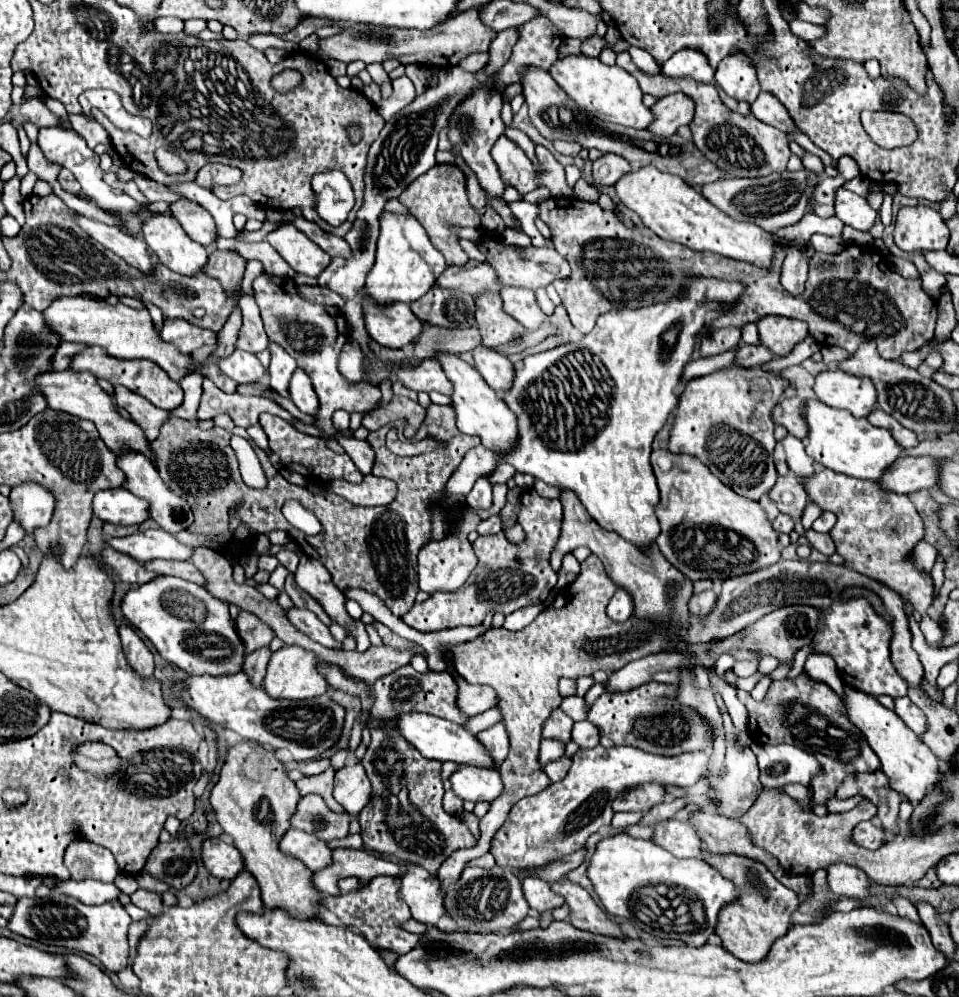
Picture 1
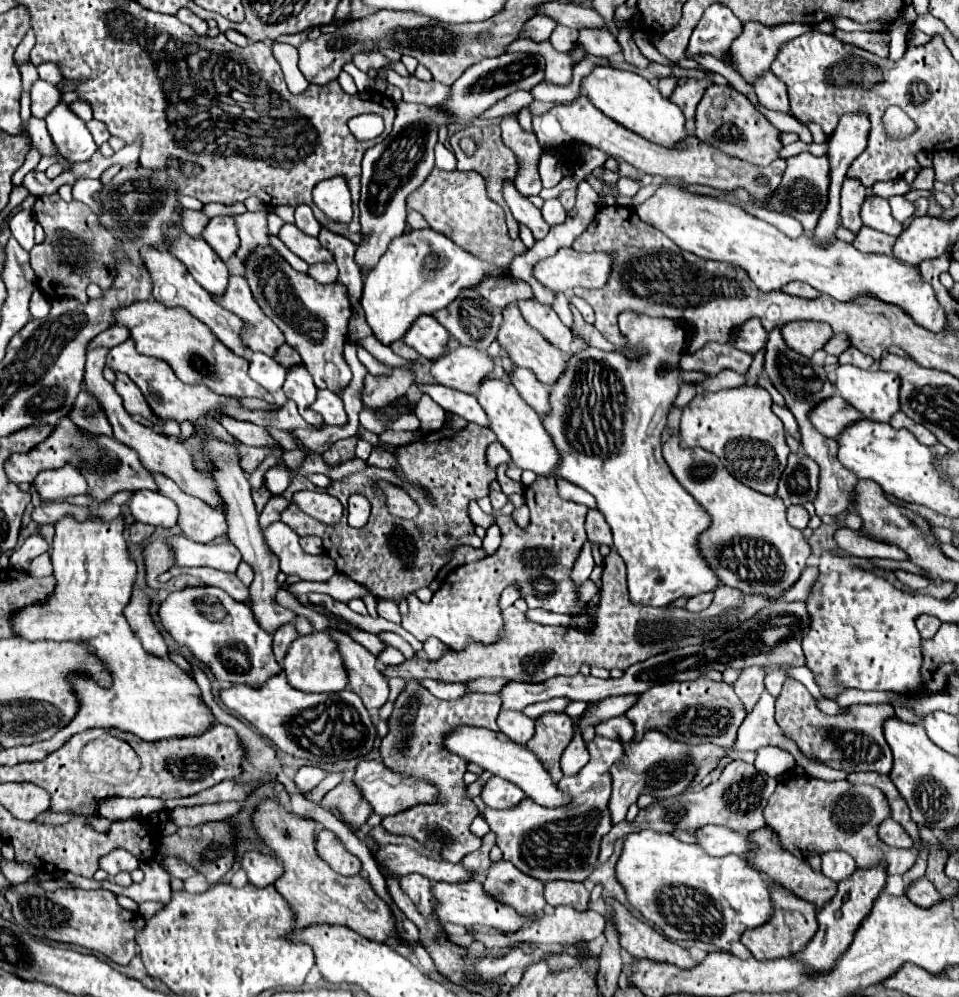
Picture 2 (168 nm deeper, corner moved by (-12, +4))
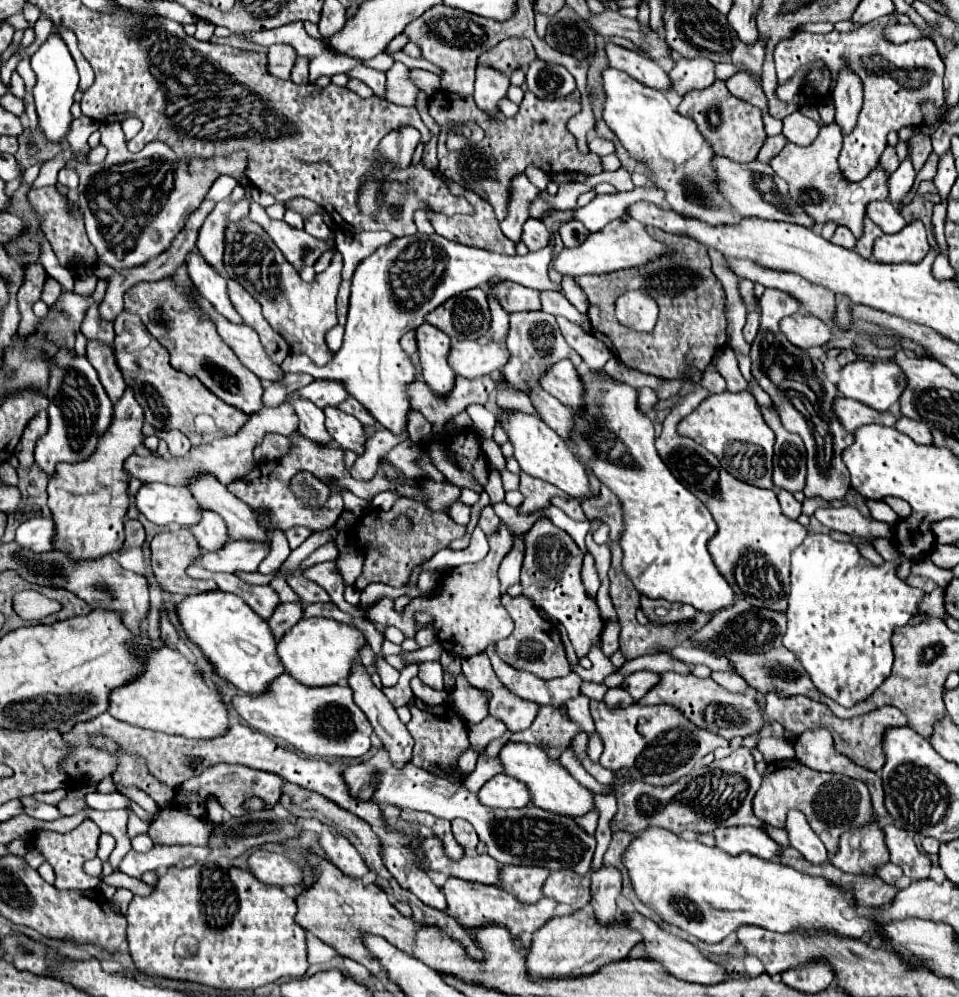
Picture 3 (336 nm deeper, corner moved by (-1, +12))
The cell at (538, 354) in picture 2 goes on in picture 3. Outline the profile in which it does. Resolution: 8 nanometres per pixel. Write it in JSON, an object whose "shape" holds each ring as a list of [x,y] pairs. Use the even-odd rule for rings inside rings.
{"shape":[[[561,359],[553,367],[549,367],[549,371],[541,375],[539,385],[553,397],[557,397],[561,403],[573,407],[575,411],[581,407],[583,387],[579,381],[579,373],[569,359]]]}

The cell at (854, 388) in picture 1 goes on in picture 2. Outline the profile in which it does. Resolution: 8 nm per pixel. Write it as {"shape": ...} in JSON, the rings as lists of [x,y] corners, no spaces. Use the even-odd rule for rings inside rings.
{"shape":[[[840,365],[836,369],[836,389],[838,393],[856,407],[862,415],[872,421],[888,423],[896,411],[900,411],[900,377],[896,373],[880,371],[880,369],[858,369],[854,365]]]}

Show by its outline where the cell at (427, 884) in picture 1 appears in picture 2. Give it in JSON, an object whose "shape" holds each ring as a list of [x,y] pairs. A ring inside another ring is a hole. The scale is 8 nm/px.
{"shape":[[[472,881],[472,883],[436,883],[434,885],[434,895],[438,899],[438,909],[436,909],[436,917],[442,923],[454,923],[454,925],[462,925],[466,929],[466,933],[474,933],[478,929],[496,929],[504,935],[508,933],[516,933],[522,929],[522,925],[530,919],[534,921],[538,915],[530,915],[530,917],[522,917],[518,915],[512,907],[500,903],[498,899],[494,899],[492,895],[488,895],[482,889],[480,881]]]}

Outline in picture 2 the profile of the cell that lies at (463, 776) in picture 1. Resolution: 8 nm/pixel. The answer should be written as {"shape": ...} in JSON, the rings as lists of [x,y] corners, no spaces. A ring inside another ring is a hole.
{"shape":[[[496,775],[482,789],[482,799],[492,809],[512,809],[512,807],[520,805],[520,801],[524,797],[526,795],[520,787],[516,787],[514,783],[508,783],[506,779],[500,779]]]}

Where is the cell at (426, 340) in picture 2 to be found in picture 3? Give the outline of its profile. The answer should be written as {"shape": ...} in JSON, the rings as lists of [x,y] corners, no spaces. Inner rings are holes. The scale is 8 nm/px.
{"shape":[[[421,323],[415,333],[425,383],[433,389],[433,393],[447,395],[455,381],[455,371],[447,365],[449,337],[429,323]]]}

